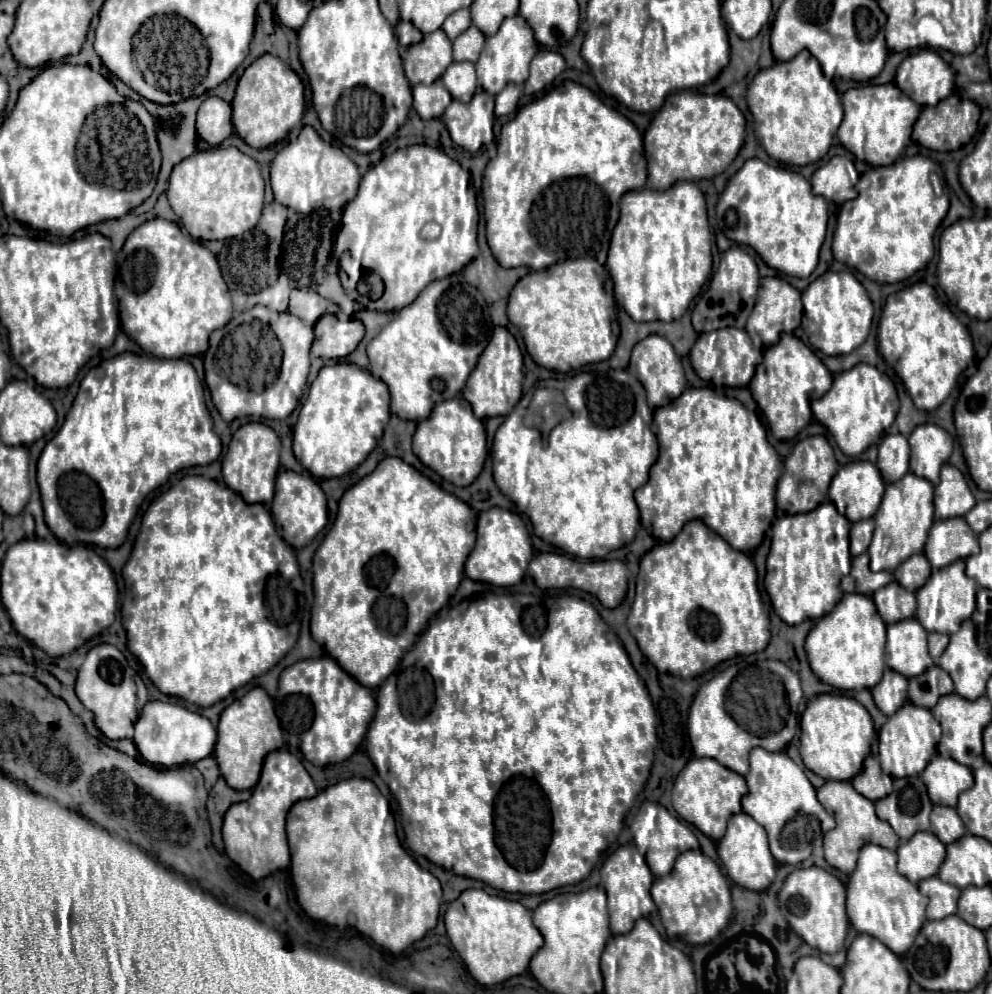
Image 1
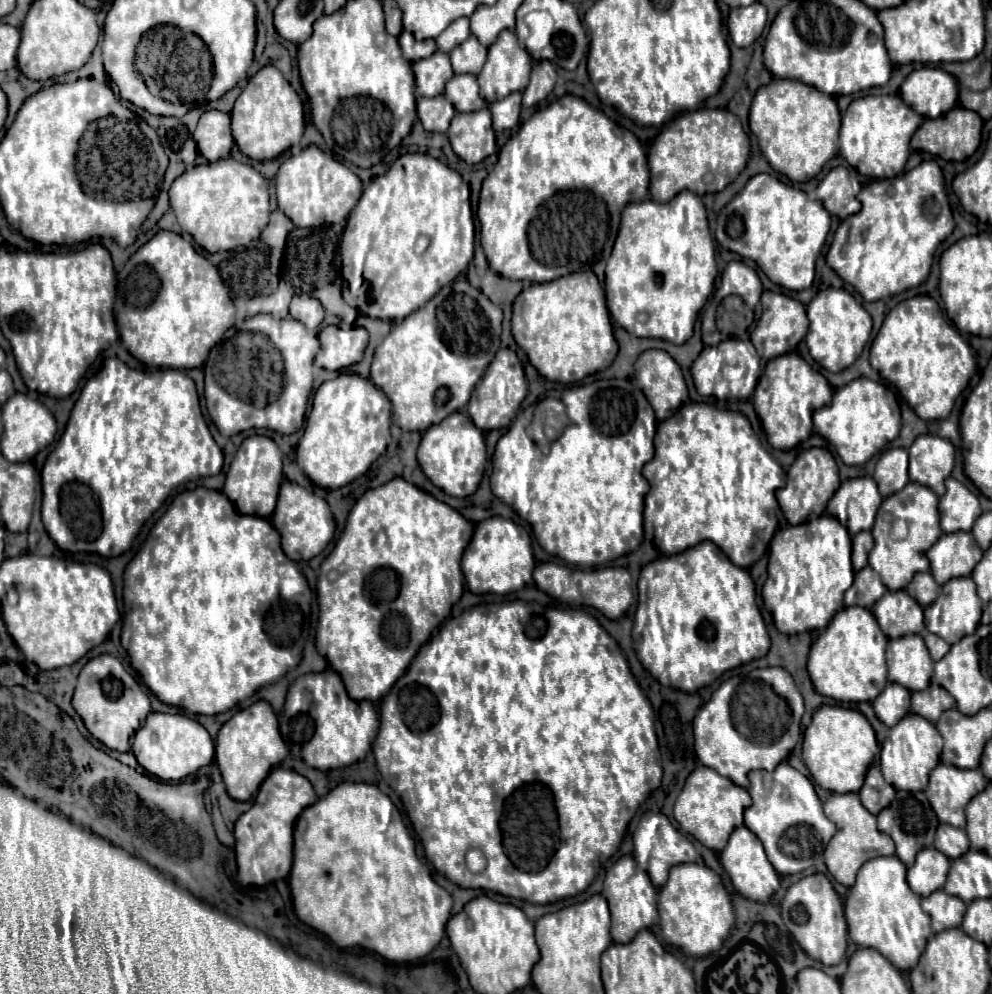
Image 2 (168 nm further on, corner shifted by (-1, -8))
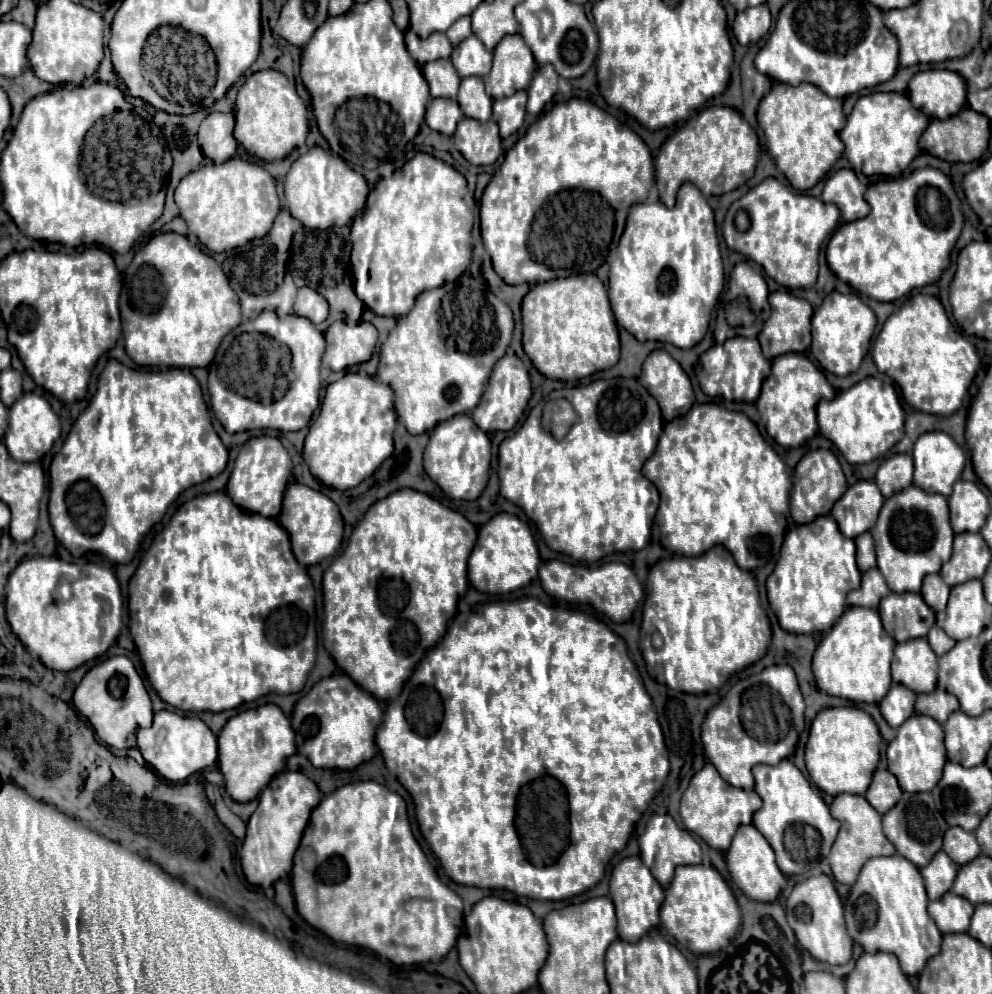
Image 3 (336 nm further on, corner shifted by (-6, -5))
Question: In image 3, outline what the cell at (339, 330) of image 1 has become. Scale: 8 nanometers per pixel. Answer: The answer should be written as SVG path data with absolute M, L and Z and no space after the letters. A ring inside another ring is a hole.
M337 320L327 328L325 340L327 350L323 354L323 366L339 372L371 358L377 344L377 330L371 322Z

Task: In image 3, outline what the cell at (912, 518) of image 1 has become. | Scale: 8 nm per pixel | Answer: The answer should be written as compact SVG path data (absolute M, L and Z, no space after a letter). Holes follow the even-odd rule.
M911 484L885 500L871 534L877 542L877 568L883 572L889 588L893 592L919 592L923 576L939 572L941 564L951 558L955 534L949 524L947 498L927 494Z

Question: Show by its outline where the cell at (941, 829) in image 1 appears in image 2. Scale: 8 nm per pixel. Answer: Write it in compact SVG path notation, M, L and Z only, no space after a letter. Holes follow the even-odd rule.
M940 825L936 831L934 847L942 851L942 855L946 855L948 859L958 859L958 855L964 855L966 851L970 851L970 841L964 829Z

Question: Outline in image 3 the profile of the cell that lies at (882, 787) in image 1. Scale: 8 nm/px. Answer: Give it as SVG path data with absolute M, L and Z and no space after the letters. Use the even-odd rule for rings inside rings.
M877 770L869 790L865 792L865 798L879 814L885 814L899 802L901 794L903 790L899 788L895 776L889 770Z

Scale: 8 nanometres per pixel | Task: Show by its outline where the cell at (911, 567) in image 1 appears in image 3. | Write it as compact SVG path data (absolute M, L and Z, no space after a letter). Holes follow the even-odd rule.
M931 574L931 576L925 576L925 578L923 578L921 596L923 596L923 600L927 600L927 604L929 604L935 612L945 610L949 590L951 590L951 588L943 582L943 578L941 578L939 574Z

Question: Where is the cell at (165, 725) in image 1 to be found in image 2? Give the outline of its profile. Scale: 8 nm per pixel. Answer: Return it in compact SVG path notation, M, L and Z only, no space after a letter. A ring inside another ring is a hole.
M150 713L144 727L132 743L132 753L138 763L162 781L180 781L182 777L206 767L214 761L214 741L208 731L194 719L180 713Z

